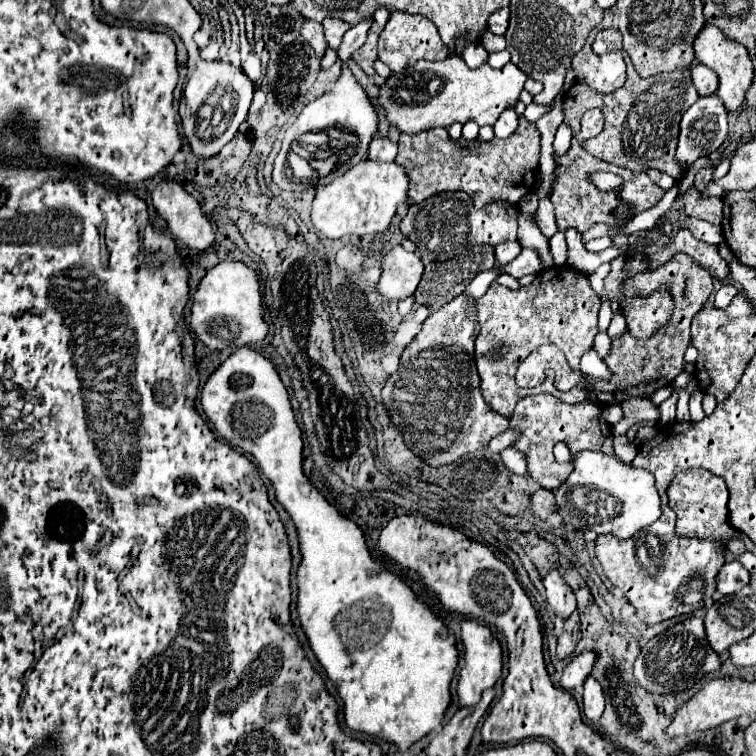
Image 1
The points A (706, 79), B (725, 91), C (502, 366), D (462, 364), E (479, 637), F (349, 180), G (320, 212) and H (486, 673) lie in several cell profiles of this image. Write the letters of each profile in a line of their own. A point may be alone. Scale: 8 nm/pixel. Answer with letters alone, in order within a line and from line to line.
A
B
C
D
E H
F G

